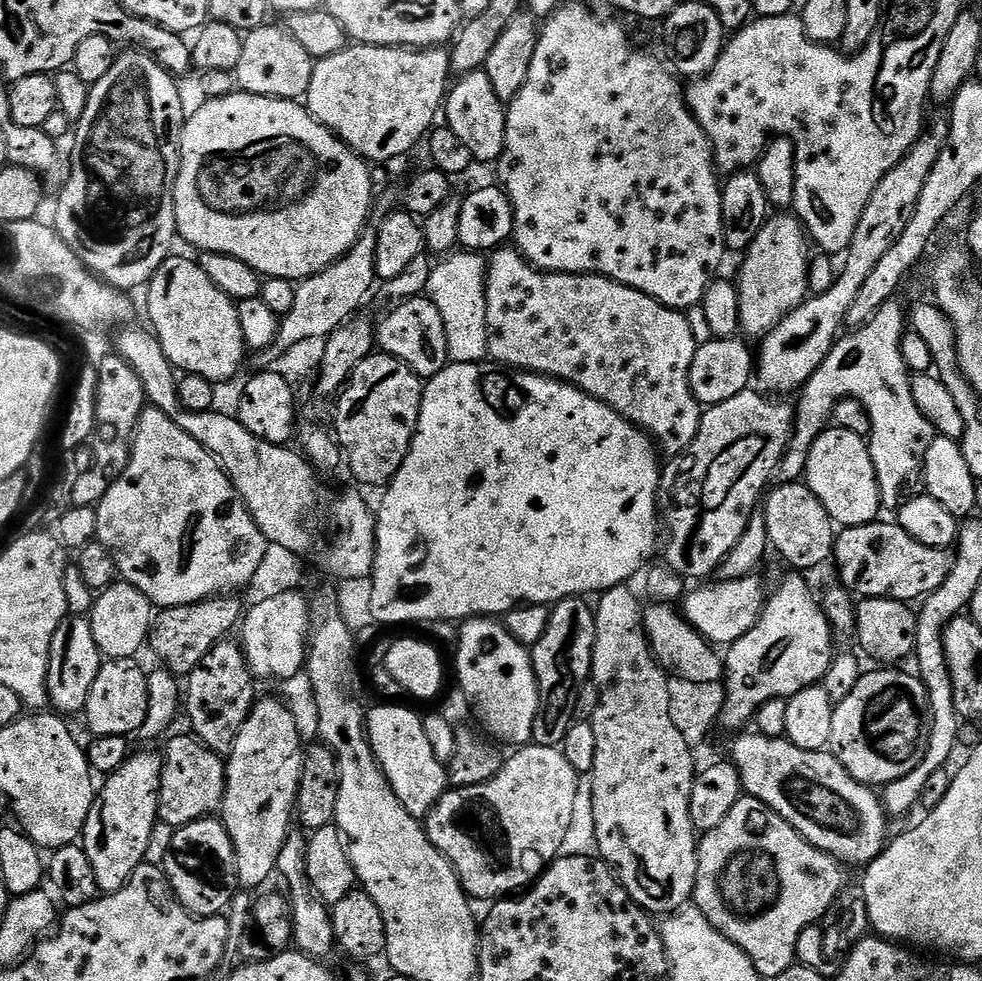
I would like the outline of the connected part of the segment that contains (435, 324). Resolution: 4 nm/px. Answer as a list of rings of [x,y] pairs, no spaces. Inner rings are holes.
[[[418,295],[399,301],[393,308],[396,309],[381,322],[380,328],[378,324],[374,332],[379,351],[398,358],[421,378],[437,376],[450,363],[446,350],[446,326],[442,322],[442,314],[438,314],[438,306]]]

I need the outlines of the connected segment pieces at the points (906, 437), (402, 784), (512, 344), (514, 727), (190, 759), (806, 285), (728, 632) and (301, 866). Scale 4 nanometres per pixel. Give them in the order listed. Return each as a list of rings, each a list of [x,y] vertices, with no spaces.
[[[891,300],[874,314],[870,323],[863,324],[860,328],[849,331],[837,339],[835,346],[830,350],[826,362],[818,366],[816,373],[808,379],[799,393],[800,401],[795,401],[796,419],[792,426],[792,440],[780,459],[780,466],[776,470],[775,479],[780,484],[795,484],[801,479],[806,470],[806,462],[814,442],[820,433],[829,427],[830,417],[837,404],[842,400],[857,400],[866,406],[872,423],[872,435],[867,437],[870,458],[878,470],[892,468],[892,484],[888,482],[880,485],[880,502],[885,509],[899,509],[902,497],[905,495],[904,487],[912,475],[919,473],[924,467],[926,450],[930,450],[930,442],[935,440],[938,433],[932,423],[918,410],[918,402],[914,402],[914,390],[912,389],[912,376],[908,371],[906,362],[902,358],[902,340],[906,331],[906,308]]]
[[[384,702],[381,708],[367,713],[368,741],[386,774],[394,794],[406,806],[406,810],[417,818],[427,817],[445,792],[449,791],[450,781],[445,764],[434,758],[434,750],[426,739],[424,721],[408,708],[399,708],[399,703]]]
[[[515,247],[496,249],[488,262],[488,355],[508,370],[536,372],[575,384],[648,433],[661,453],[679,457],[700,429],[702,405],[691,390],[691,363],[698,347],[683,311],[667,308],[617,280],[591,274],[545,272],[529,264]]]
[[[496,618],[465,620],[459,628],[456,676],[460,679],[461,690],[468,695],[480,719],[479,727],[489,737],[497,741],[505,740],[511,746],[531,744],[534,722],[540,709],[540,685],[536,683],[531,651],[519,644],[508,633],[507,627]]]
[[[191,734],[174,737],[164,756],[164,770],[160,779],[159,819],[175,830],[183,824],[219,813],[228,781],[225,757],[210,751],[202,741]]]
[[[786,212],[779,213],[780,216],[769,217],[758,237],[745,251],[745,258],[740,268],[740,278],[736,280],[739,290],[739,310],[740,310],[740,332],[745,337],[756,336],[763,338],[768,336],[790,314],[798,305],[803,304],[807,299],[810,290],[810,255],[808,256],[808,238],[799,219]]]
[[[759,575],[744,576],[740,580],[724,580],[720,584],[709,583],[700,586],[684,600],[682,615],[709,644],[713,646],[731,646],[738,638],[742,638],[760,620],[766,603],[764,584]]]
[[[289,831],[286,842],[282,842],[282,854],[278,854],[276,872],[288,883],[286,889],[292,906],[292,938],[294,948],[312,960],[327,961],[327,956],[337,951],[338,945],[334,934],[334,922],[329,905],[310,886],[310,878],[306,874],[306,850],[308,836],[303,831]]]

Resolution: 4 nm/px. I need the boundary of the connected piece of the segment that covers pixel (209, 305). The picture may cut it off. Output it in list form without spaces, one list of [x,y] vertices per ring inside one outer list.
[[[176,254],[165,260],[147,285],[147,292],[151,331],[155,332],[173,368],[219,382],[230,379],[243,366],[246,349],[236,304],[210,282],[195,259],[183,260]]]

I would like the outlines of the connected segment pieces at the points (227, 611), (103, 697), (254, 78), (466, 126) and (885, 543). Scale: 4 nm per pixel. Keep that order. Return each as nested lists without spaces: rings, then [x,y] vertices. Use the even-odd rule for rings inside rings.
[[[232,594],[203,600],[190,606],[165,608],[155,613],[150,633],[150,649],[157,656],[159,663],[173,672],[177,678],[187,677],[206,658],[206,654],[220,640],[229,635],[232,627],[235,629],[242,620],[242,608]]]
[[[105,659],[98,670],[98,678],[94,678],[94,686],[90,690],[90,698],[86,709],[88,728],[93,737],[126,736],[132,732],[139,733],[146,722],[148,709],[148,672],[136,665],[135,659]]]
[[[283,27],[255,28],[244,36],[242,58],[238,58],[238,66],[234,73],[236,86],[239,91],[255,96],[299,101],[308,95],[313,63],[312,56],[306,54],[301,43],[296,42]]]
[[[483,70],[467,73],[463,78],[451,85],[442,105],[442,116],[446,126],[458,134],[458,139],[470,149],[473,161],[479,164],[495,165],[504,153],[506,142],[506,122],[508,114],[505,101],[494,94],[494,85]]]
[[[873,522],[862,526],[854,526],[853,528],[844,528],[837,535],[834,565],[836,564],[837,570],[840,571],[839,583],[848,592],[860,598],[877,596],[878,598],[890,598],[891,600],[905,602],[923,601],[929,592],[938,590],[938,586],[942,586],[942,582],[946,582],[946,578],[950,578],[950,570],[956,561],[955,555],[947,548],[922,546],[922,542],[910,538],[910,534],[906,534],[906,530],[902,530],[899,523],[880,523]]]

